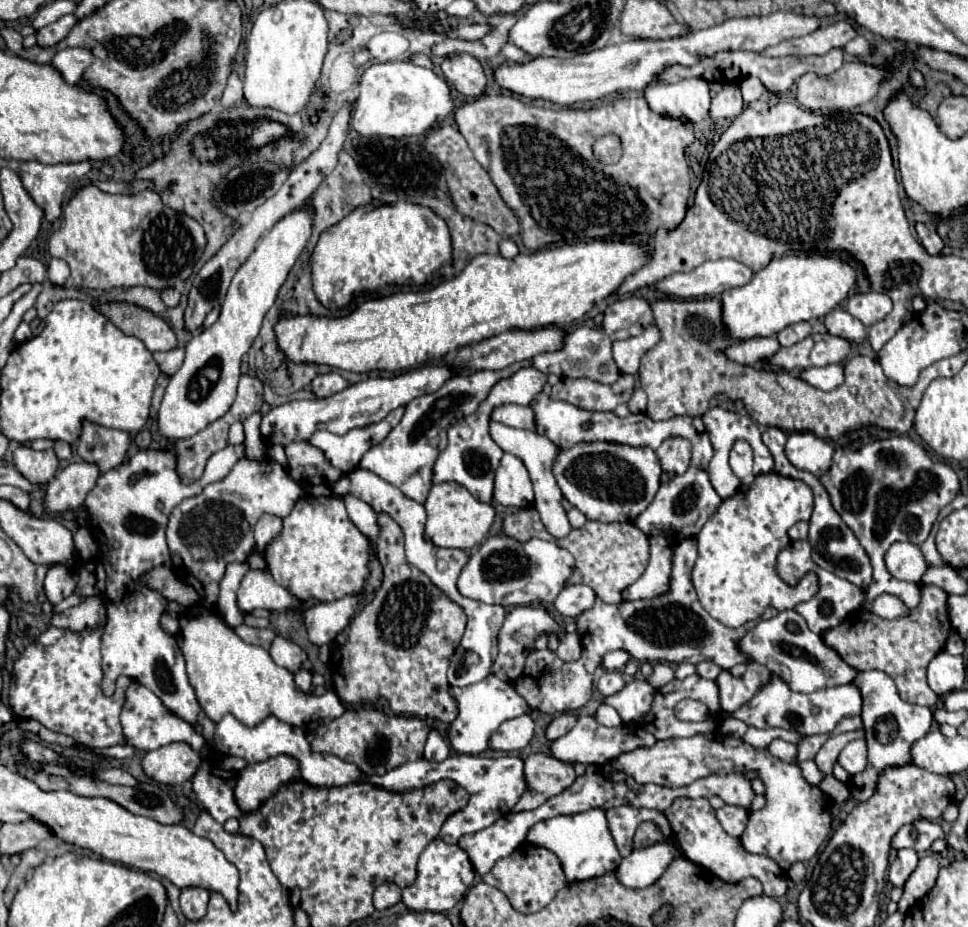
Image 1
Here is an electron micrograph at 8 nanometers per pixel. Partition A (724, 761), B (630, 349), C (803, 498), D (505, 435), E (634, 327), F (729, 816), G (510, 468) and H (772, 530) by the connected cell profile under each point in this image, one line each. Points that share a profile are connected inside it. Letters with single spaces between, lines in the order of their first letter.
A
B
C H
D
E
F
G

